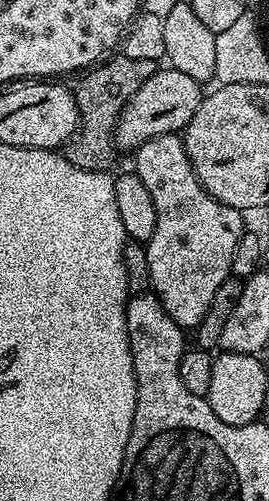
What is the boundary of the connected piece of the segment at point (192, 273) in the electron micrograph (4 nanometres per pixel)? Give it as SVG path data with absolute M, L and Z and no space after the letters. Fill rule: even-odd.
M167 133L148 139L136 148L134 157L134 172L138 179L142 179L146 191L150 191L150 199L154 199L154 211L158 215L154 235L150 235L146 243L146 263L150 267L148 284L162 307L166 307L166 315L170 315L174 323L178 323L185 331L195 330L202 319L206 319L206 311L210 311L210 303L218 292L218 287L222 287L222 283L231 274L234 247L238 247L238 239L246 232L245 214L214 199L214 195L204 190L186 155L183 136Z

